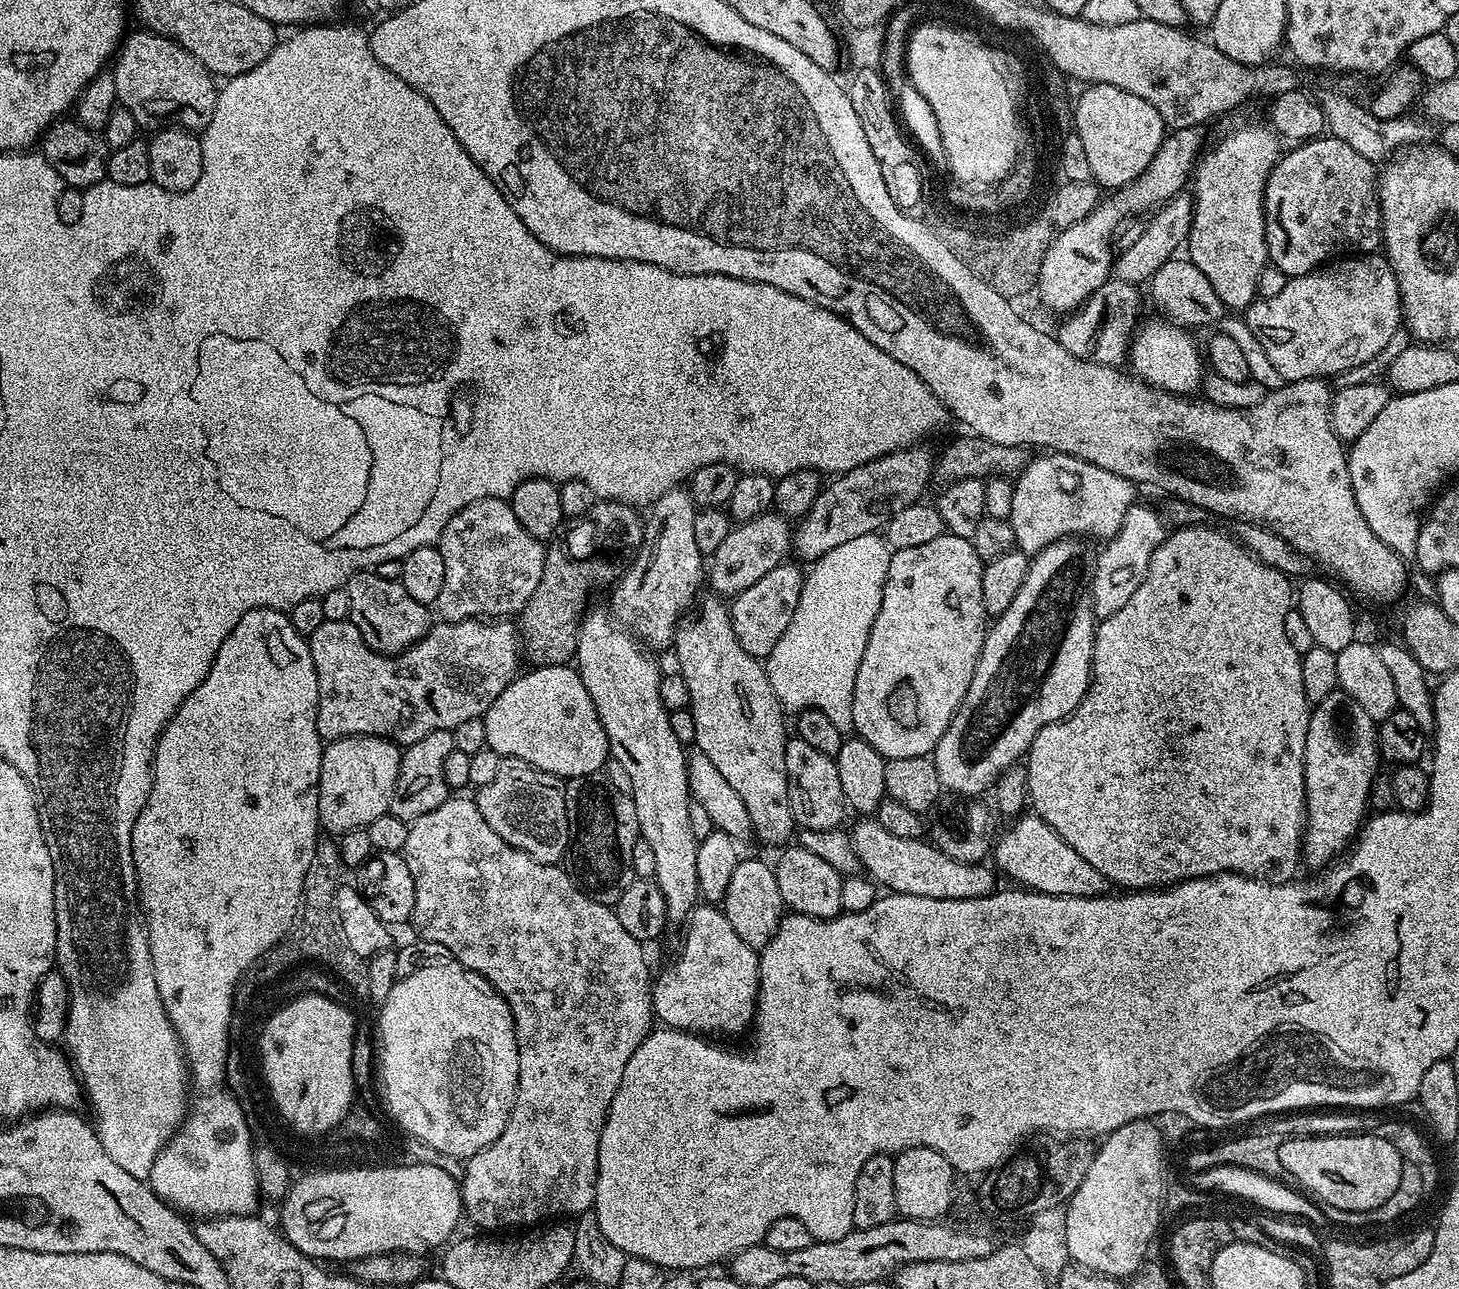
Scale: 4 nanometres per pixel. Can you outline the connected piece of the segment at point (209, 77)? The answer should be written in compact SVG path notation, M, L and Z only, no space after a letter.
M139 30L125 35L115 57L112 77L119 107L134 114L141 129L163 130L169 126L203 130L214 114L217 81L212 73L182 46L156 32Z

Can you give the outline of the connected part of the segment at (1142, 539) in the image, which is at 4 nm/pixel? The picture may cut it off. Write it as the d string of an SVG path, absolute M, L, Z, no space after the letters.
M1141 502L1133 503L1126 510L1126 518L1122 518L1122 526L1118 534L1103 545L1104 548L1095 553L1096 569L1092 575L1092 611L1097 617L1103 618L1110 614L1118 614L1126 602L1130 602L1134 590L1142 586L1142 578L1146 578L1146 570L1150 566L1150 558L1154 550L1164 541L1166 535L1166 520L1152 508L1147 508Z

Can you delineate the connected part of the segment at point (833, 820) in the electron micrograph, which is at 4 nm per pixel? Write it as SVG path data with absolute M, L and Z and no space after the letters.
M799 738L789 739L786 746L786 778L792 816L801 829L809 828L821 832L839 828L845 823L843 820L846 805L842 794L842 781L838 778L838 766L833 757L814 750L814 746L802 742Z

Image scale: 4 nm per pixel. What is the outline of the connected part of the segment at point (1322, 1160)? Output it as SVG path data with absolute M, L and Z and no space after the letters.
M1296 1134L1293 1140L1283 1139L1280 1143L1282 1166L1288 1168L1289 1177L1295 1180L1296 1176L1301 1184L1299 1187L1305 1193L1311 1194L1323 1205L1337 1208L1337 1213L1369 1214L1382 1206L1398 1189L1404 1161L1390 1142L1373 1134L1336 1135Z

